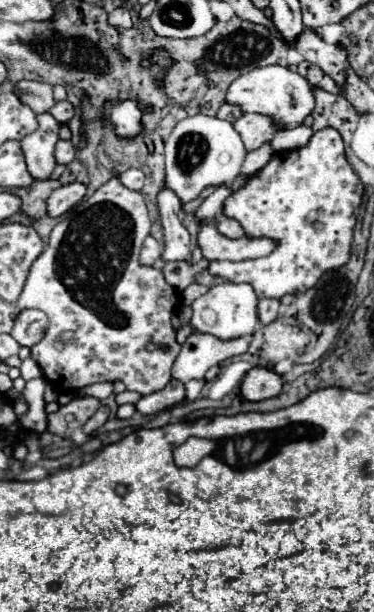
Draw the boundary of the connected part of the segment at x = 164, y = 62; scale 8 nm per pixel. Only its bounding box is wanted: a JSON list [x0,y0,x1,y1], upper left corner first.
[141,49,175,69]

